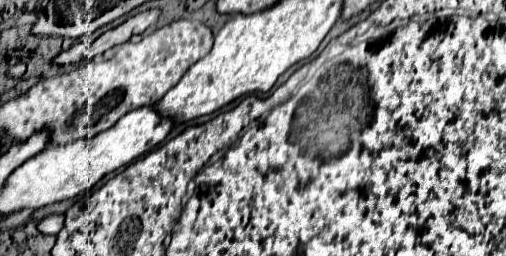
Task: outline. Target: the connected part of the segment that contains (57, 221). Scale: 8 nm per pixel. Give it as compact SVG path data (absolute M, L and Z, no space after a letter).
M48 215L38 223L38 231L46 235L58 235L64 227L64 215Z

